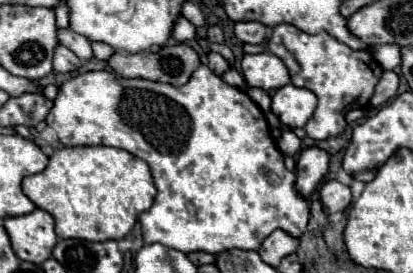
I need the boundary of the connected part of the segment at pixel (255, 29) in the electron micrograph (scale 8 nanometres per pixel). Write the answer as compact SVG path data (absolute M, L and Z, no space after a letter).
M239 21L235 23L235 37L243 43L265 43L267 27L257 21Z

